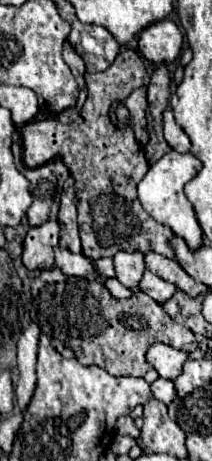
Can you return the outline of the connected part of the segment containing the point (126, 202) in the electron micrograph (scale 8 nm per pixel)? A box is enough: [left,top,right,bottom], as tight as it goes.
[22,49,172,261]

